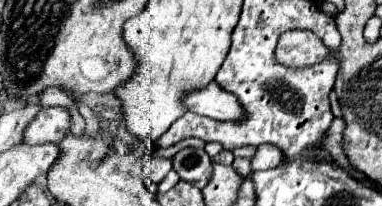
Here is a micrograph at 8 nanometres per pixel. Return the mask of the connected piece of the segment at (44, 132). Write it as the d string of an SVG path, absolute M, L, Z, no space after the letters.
M48 108L42 110L40 116L28 124L22 132L22 142L24 144L56 144L64 138L64 132L70 130L70 116L64 108Z

